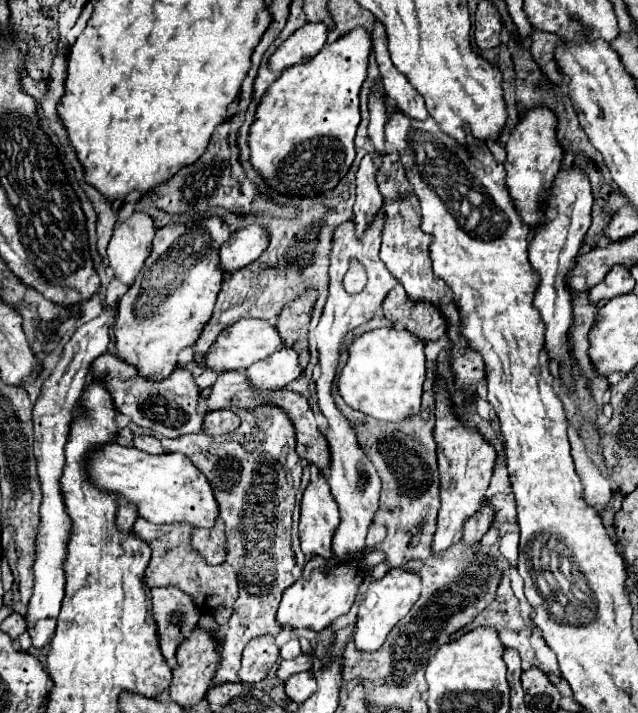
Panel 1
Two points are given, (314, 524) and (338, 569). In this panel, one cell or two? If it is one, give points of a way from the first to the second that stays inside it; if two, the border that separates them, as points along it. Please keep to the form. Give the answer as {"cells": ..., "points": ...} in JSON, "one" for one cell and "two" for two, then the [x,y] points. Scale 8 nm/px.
{"cells":"two","points":[[308,558],[321,556],[322,558],[329,560],[330,558],[334,557]]}

